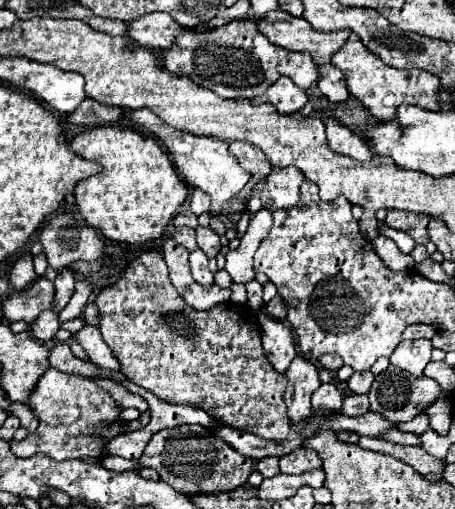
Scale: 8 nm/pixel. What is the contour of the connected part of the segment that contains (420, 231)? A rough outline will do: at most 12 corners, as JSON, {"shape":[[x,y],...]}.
{"shape":[[389,210],[385,224],[427,244],[431,217]]}

